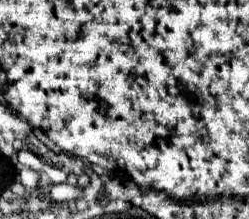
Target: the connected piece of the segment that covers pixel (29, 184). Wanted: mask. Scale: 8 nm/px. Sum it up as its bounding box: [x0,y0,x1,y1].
[19,169,41,189]

